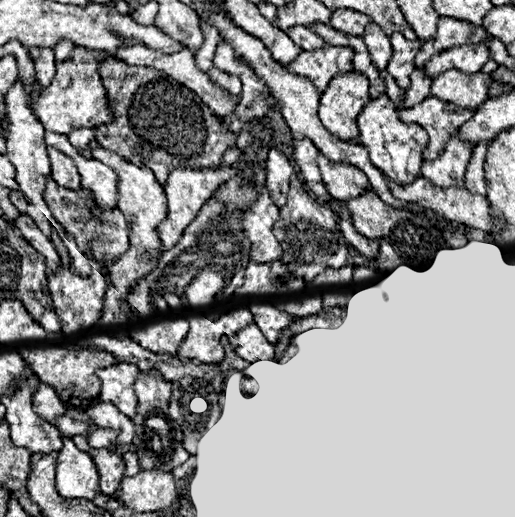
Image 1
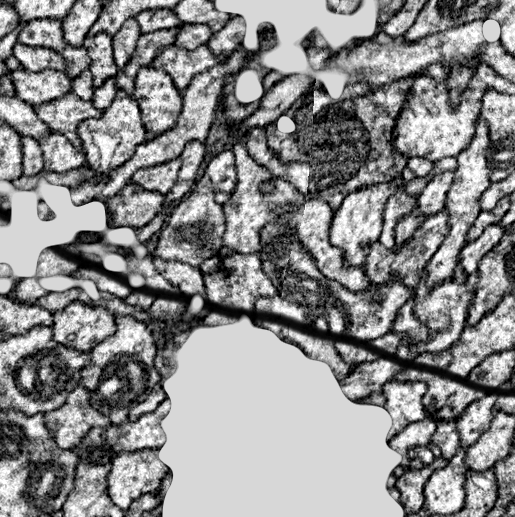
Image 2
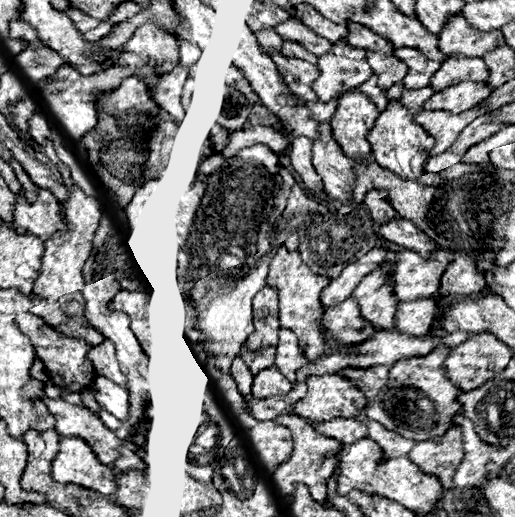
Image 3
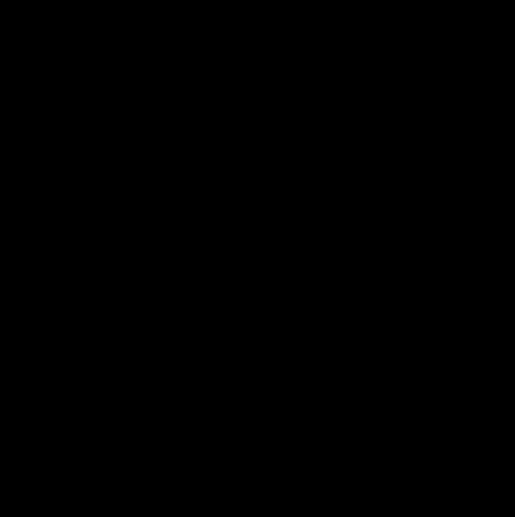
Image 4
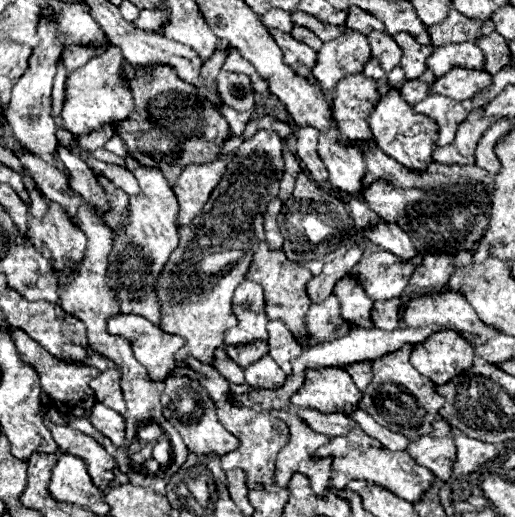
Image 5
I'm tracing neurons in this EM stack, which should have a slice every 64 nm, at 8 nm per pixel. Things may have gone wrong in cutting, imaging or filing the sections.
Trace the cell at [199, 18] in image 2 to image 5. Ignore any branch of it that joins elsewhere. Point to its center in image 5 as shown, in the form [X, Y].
[319, 7]

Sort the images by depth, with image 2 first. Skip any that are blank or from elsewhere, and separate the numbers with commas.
2, 1, 5, 3

